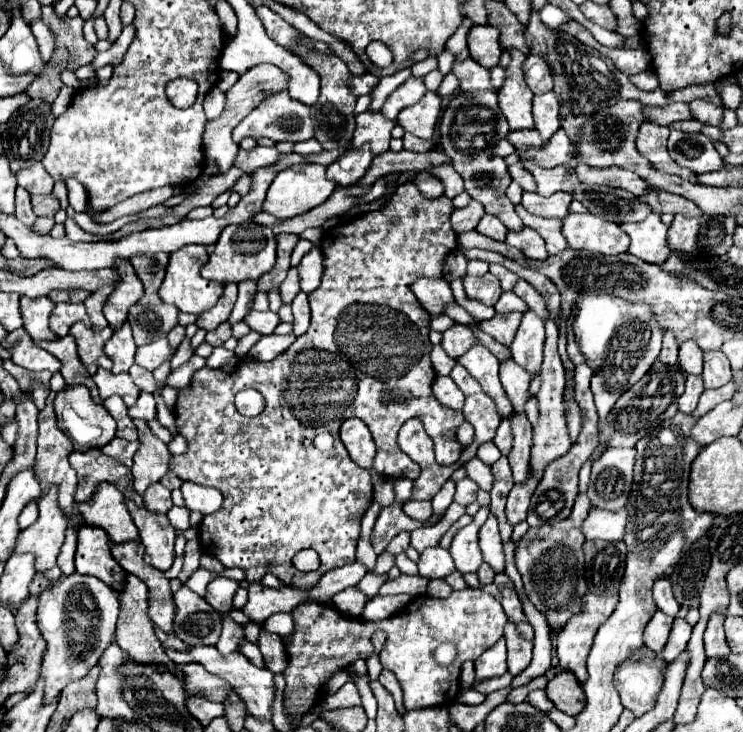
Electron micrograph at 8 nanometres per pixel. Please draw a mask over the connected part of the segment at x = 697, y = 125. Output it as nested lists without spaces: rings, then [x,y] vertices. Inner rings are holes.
[[[685,120],[685,121],[678,121],[669,125],[671,130],[680,130],[685,133],[696,133],[700,132],[701,129],[705,126],[704,123],[701,123],[698,120]]]

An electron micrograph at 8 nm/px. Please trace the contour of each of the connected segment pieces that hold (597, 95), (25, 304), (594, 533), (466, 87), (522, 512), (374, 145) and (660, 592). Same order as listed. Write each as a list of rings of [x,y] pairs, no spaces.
[[[539,11],[531,13],[531,19],[529,19],[527,29],[525,29],[525,39],[527,39],[527,45],[531,47],[531,53],[543,55],[543,59],[547,59],[547,63],[549,63],[549,67],[553,71],[553,79],[555,79],[553,91],[559,95],[559,101],[561,101],[561,111],[559,111],[561,113],[561,127],[567,131],[567,135],[571,135],[573,143],[577,141],[583,123],[593,115],[593,111],[595,111],[593,103],[605,103],[611,95],[615,95],[615,91],[618,91],[615,96],[620,99],[638,100],[643,105],[653,105],[653,107],[665,107],[665,105],[671,105],[675,101],[691,103],[697,97],[707,97],[707,99],[719,97],[719,93],[715,89],[717,83],[689,85],[689,87],[683,87],[683,89],[675,89],[671,93],[663,91],[661,87],[651,91],[651,93],[641,91],[629,81],[629,77],[625,73],[617,71],[617,67],[611,63],[611,59],[603,57],[593,47],[587,47],[587,45],[579,43],[573,35],[569,35],[565,31],[549,29],[541,21]]]
[[[23,297],[21,299],[23,327],[35,341],[55,341],[55,339],[59,339],[49,329],[49,315],[51,315],[53,307],[55,307],[55,303],[49,297],[35,297],[35,299]]]
[[[591,509],[589,517],[583,523],[583,535],[587,539],[603,539],[603,541],[621,541],[625,537],[627,527],[627,511],[603,511],[603,509]]]
[[[467,59],[463,63],[455,61],[453,73],[459,77],[459,83],[461,83],[463,91],[497,91],[491,85],[489,69],[481,67],[473,59]]]
[[[529,475],[529,481],[523,483],[523,487],[513,487],[509,497],[507,497],[507,507],[505,507],[505,515],[507,515],[507,523],[517,525],[525,519],[527,509],[529,509],[529,499],[533,495],[533,489],[537,487],[535,479]]]
[[[365,111],[357,115],[357,127],[353,135],[353,147],[361,147],[363,143],[371,143],[371,149],[375,155],[389,151],[391,141],[391,129],[397,125],[397,121],[387,119],[381,111]]]
[[[659,579],[659,581],[655,583],[655,587],[653,587],[653,599],[655,599],[657,607],[659,607],[665,615],[675,617],[675,615],[679,613],[679,609],[681,609],[679,603],[675,601],[675,597],[673,597],[669,579]]]

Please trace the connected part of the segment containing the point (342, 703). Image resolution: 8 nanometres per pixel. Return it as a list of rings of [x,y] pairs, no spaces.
[[[347,681],[337,693],[325,695],[321,699],[321,705],[327,709],[339,709],[339,707],[351,707],[351,705],[361,705],[361,695],[357,691],[357,685],[353,681]]]

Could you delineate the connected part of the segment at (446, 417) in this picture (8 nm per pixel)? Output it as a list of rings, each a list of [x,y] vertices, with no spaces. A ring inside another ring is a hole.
[[[405,183],[391,197],[387,207],[363,213],[349,223],[329,229],[321,239],[325,257],[323,279],[309,295],[309,331],[297,337],[297,341],[273,361],[241,359],[237,371],[231,375],[225,375],[221,369],[203,367],[195,373],[193,385],[187,391],[179,391],[175,405],[177,431],[189,441],[189,451],[171,459],[171,471],[183,481],[215,487],[223,493],[221,509],[205,515],[199,525],[201,549],[217,557],[225,567],[243,569],[247,581],[261,581],[265,573],[273,573],[285,585],[311,587],[323,573],[355,561],[361,517],[373,501],[371,473],[389,479],[403,475],[409,479],[419,477],[419,465],[411,461],[397,443],[397,433],[407,419],[415,417],[425,425],[427,435],[437,443],[439,465],[455,465],[459,461],[463,445],[457,439],[447,439],[445,433],[457,431],[465,419],[463,413],[441,407],[431,395],[431,383],[435,381],[429,359],[431,341],[427,337],[431,315],[427,315],[409,289],[419,277],[441,277],[441,261],[457,249],[457,237],[449,223],[451,211],[453,201],[445,195],[427,199],[415,183]],[[247,387],[253,387],[265,399],[265,409],[257,417],[245,417],[235,409],[235,393]],[[383,391],[395,391],[401,395],[401,401],[383,405]],[[349,417],[359,417],[373,435],[377,455],[371,469],[359,467],[339,439],[339,425]],[[323,431],[331,433],[335,439],[329,451],[319,451],[313,445],[315,435]],[[301,549],[315,549],[319,553],[321,567],[317,571],[301,573],[293,567],[291,559]]]

